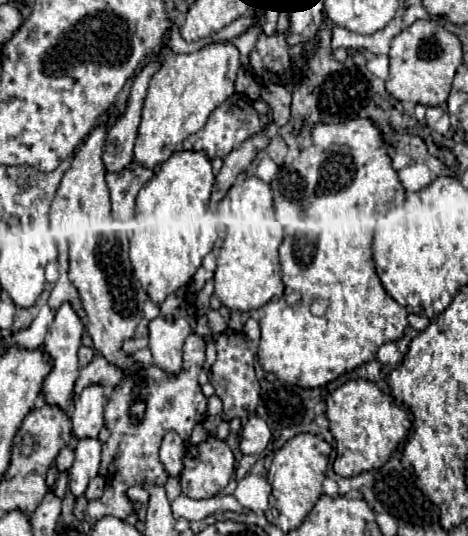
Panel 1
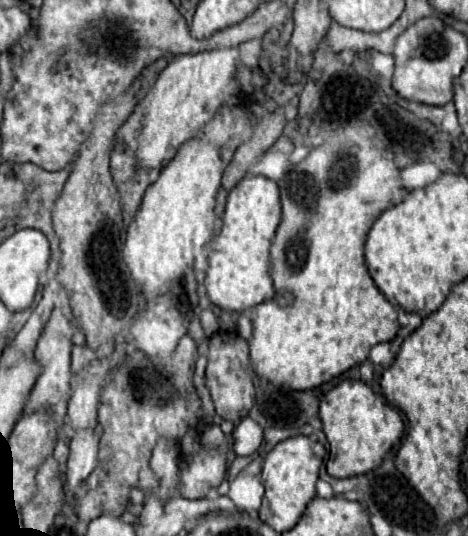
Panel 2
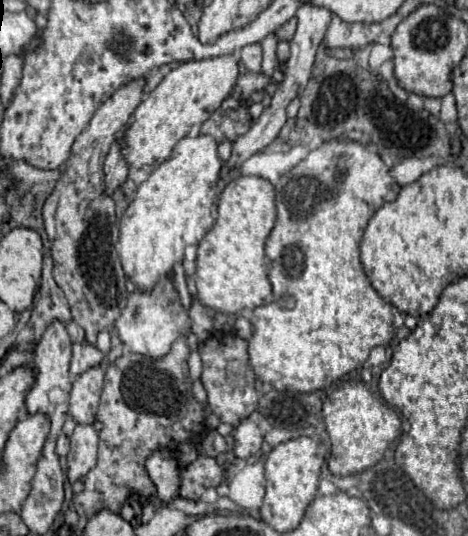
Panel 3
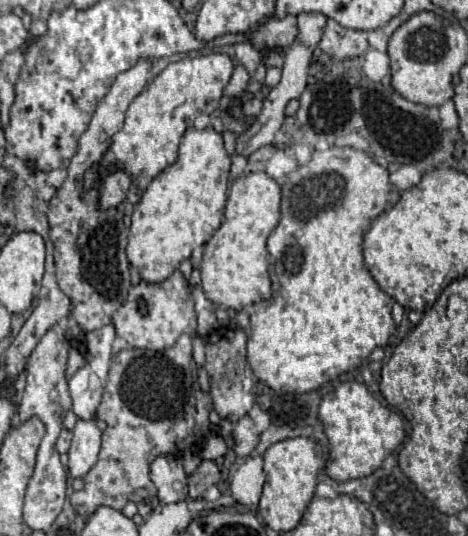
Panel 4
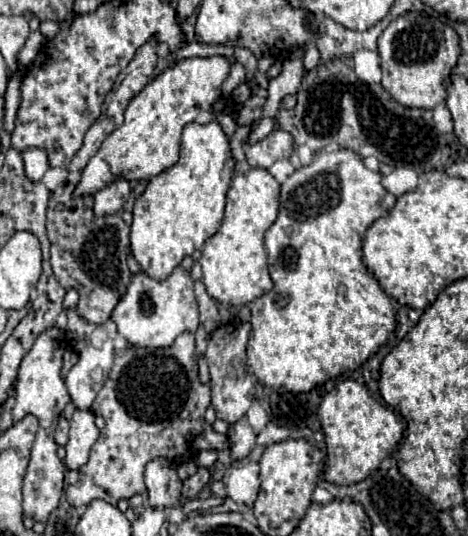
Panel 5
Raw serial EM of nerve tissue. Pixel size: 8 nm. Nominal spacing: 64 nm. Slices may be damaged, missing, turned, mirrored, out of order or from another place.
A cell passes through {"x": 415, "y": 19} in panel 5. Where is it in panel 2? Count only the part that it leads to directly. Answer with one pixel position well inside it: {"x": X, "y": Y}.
{"x": 429, "y": 57}

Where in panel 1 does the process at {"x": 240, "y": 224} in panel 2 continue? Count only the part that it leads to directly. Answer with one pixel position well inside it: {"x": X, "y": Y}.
{"x": 248, "y": 276}

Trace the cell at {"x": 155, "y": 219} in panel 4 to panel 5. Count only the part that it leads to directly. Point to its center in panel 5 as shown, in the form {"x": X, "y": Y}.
{"x": 184, "y": 208}

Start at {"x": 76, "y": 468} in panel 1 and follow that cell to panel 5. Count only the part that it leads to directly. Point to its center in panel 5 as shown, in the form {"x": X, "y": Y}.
{"x": 85, "y": 433}

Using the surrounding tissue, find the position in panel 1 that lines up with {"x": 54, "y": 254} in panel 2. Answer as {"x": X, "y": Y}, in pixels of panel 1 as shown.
{"x": 60, "y": 252}

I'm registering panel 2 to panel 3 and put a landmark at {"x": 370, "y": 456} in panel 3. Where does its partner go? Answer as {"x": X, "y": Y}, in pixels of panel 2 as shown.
{"x": 371, "y": 460}

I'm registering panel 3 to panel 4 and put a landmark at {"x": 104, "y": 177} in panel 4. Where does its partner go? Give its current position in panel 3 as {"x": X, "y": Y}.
{"x": 98, "y": 175}

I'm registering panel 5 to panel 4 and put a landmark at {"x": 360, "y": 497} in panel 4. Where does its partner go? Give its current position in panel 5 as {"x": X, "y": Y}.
{"x": 357, "y": 499}

